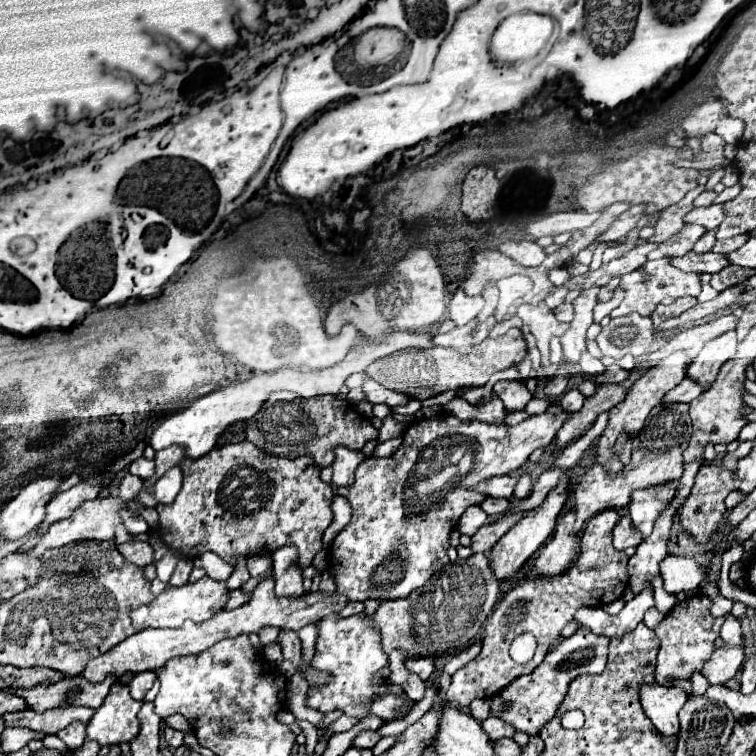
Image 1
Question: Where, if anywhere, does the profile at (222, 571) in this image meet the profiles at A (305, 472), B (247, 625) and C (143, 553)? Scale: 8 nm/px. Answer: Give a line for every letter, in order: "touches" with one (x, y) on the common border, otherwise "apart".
A: touches (217, 555)
B: apart
C: apart

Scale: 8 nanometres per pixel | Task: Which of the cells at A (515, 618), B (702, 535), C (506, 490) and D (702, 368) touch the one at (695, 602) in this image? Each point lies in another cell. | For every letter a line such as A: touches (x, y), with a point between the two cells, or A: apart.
A: apart
B: apart
C: apart
D: apart

